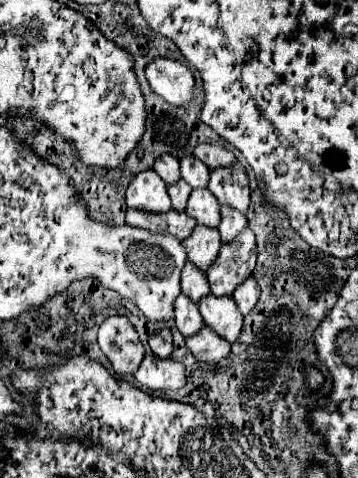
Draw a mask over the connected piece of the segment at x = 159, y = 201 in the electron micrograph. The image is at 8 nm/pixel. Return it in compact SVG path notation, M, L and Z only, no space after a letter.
M156 171L138 173L126 189L128 209L142 209L148 213L168 213L172 209L166 183Z

